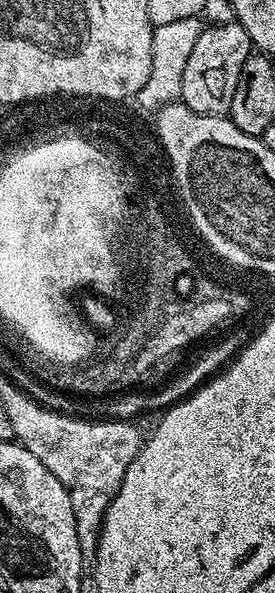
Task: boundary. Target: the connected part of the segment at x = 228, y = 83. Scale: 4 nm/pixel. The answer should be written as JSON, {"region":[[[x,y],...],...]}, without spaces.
{"region":[[[233,22],[205,27],[182,72],[179,99],[198,114],[228,116],[232,111],[234,90],[238,90],[242,62],[246,62],[246,58],[253,55],[253,52],[250,38],[241,24]]]}

